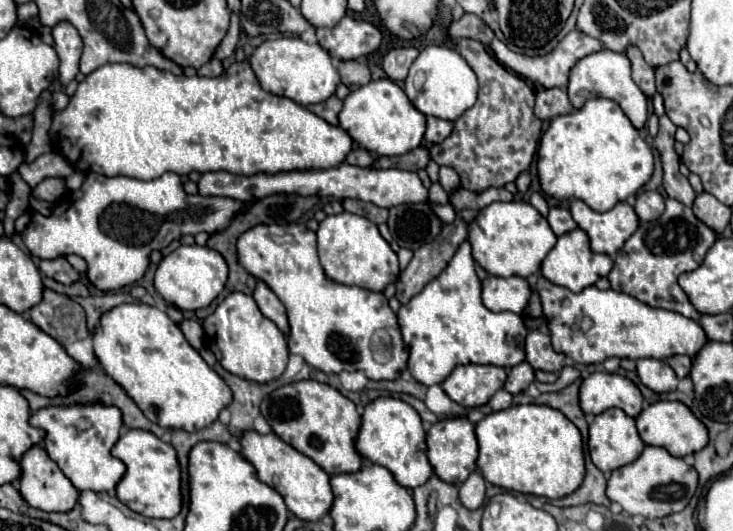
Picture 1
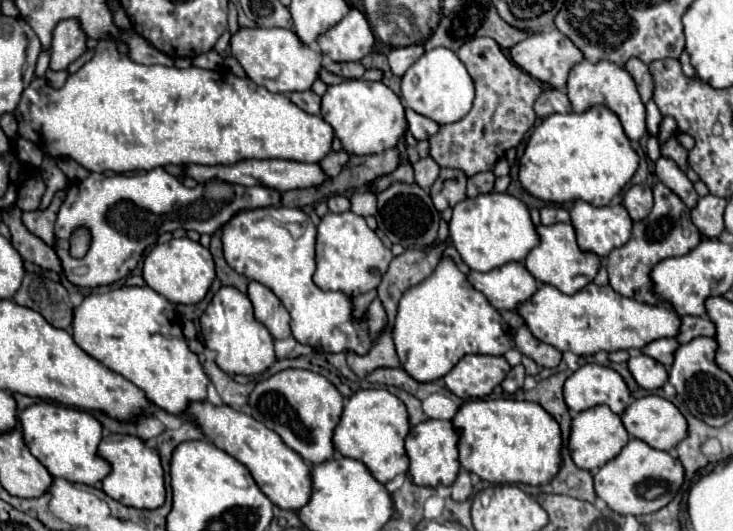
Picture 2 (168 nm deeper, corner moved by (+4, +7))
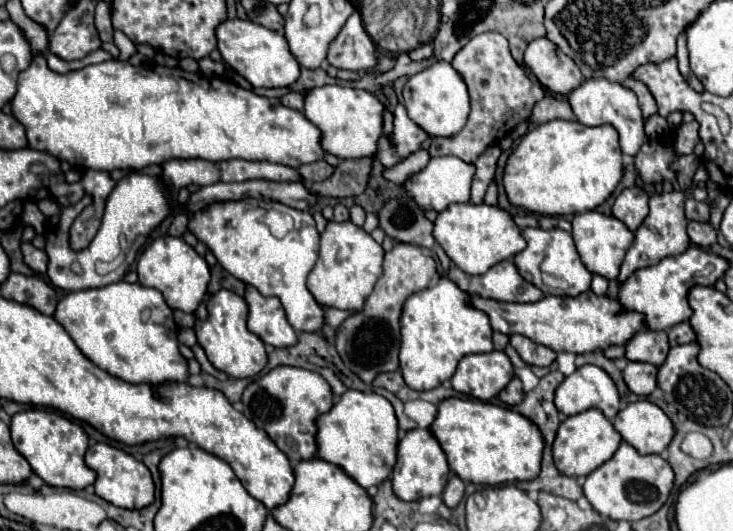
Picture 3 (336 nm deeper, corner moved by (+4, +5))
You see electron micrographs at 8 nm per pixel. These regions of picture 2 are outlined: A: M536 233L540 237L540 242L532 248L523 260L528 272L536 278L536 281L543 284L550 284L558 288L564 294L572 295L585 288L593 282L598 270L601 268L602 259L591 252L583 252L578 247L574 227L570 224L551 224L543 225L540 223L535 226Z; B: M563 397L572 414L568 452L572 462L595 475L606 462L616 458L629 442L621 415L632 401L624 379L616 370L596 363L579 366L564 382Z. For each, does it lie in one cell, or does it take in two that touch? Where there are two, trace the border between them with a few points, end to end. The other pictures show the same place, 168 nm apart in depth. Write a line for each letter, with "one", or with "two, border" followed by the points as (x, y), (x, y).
A: one
B: two, border (572, 414), (591, 408), (594, 405), (604, 404), (620, 415)

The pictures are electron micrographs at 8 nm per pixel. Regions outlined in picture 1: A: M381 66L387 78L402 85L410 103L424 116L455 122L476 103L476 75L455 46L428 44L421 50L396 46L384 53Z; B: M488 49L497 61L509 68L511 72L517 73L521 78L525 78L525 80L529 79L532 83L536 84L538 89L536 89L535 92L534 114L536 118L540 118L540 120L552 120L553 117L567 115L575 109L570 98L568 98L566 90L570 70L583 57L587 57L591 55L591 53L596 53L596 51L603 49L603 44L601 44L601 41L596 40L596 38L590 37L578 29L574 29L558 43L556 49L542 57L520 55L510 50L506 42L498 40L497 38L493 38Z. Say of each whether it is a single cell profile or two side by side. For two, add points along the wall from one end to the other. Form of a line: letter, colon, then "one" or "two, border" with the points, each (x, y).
A: two, border (419, 50), (409, 66), (402, 84)
B: two, border (538, 88), (559, 87), (565, 89)

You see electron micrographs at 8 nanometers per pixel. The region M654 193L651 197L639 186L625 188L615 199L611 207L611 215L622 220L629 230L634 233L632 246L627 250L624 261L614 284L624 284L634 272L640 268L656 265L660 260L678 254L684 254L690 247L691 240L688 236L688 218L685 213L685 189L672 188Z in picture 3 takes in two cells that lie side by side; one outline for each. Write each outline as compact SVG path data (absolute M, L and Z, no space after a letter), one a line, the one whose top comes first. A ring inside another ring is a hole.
M639 186L625 188L615 199L611 215L622 220L635 233L649 214L649 197Z
M672 188L654 193L649 197L649 214L639 228L635 230L632 246L627 250L624 261L620 265L620 270L614 284L624 284L634 272L640 268L656 265L660 260L678 254L684 254L690 247L691 240L688 236L688 218L685 213L685 189Z

